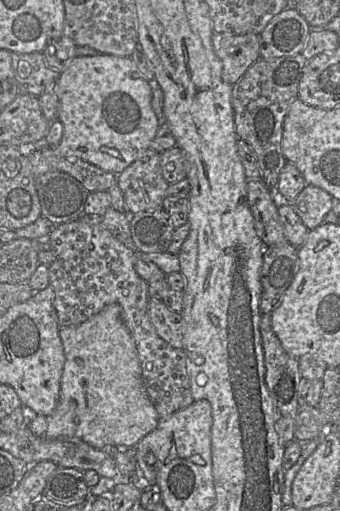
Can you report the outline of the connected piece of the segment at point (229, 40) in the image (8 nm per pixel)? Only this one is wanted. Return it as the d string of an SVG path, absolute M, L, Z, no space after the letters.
M214 33L212 46L222 61L222 80L233 86L260 59L259 35Z

